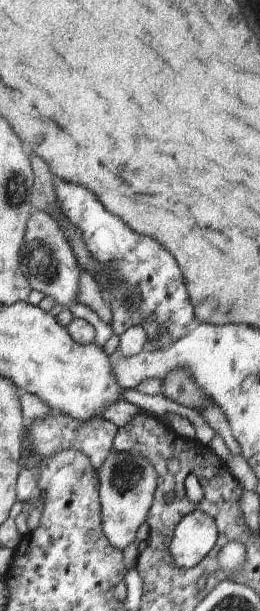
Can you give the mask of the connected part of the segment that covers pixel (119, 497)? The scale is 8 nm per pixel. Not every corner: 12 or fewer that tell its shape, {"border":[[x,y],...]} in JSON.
{"border":[[112,450],[97,471],[102,530],[124,551],[154,501],[143,455]]}

